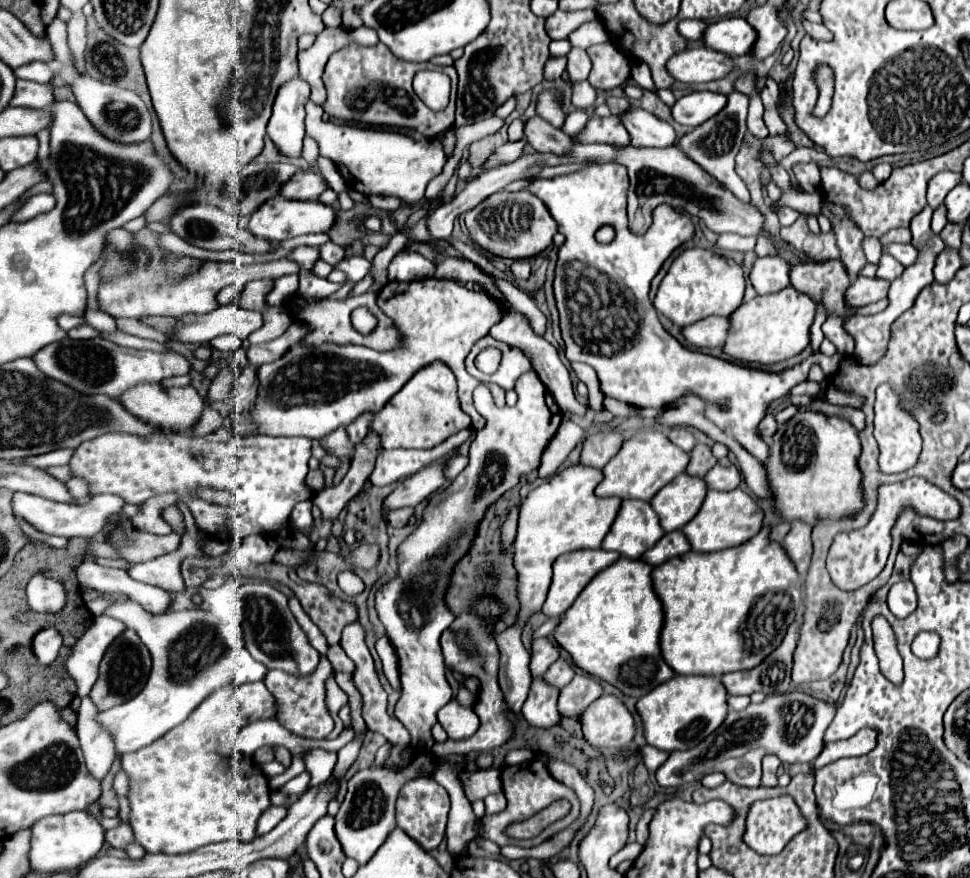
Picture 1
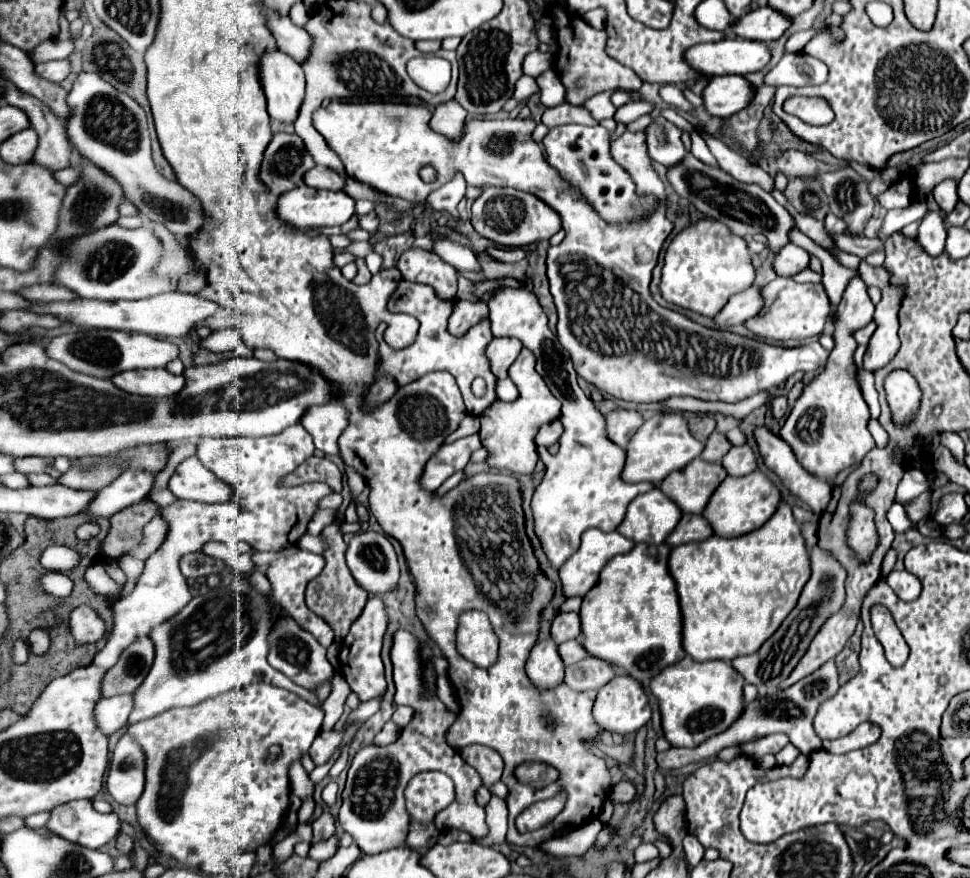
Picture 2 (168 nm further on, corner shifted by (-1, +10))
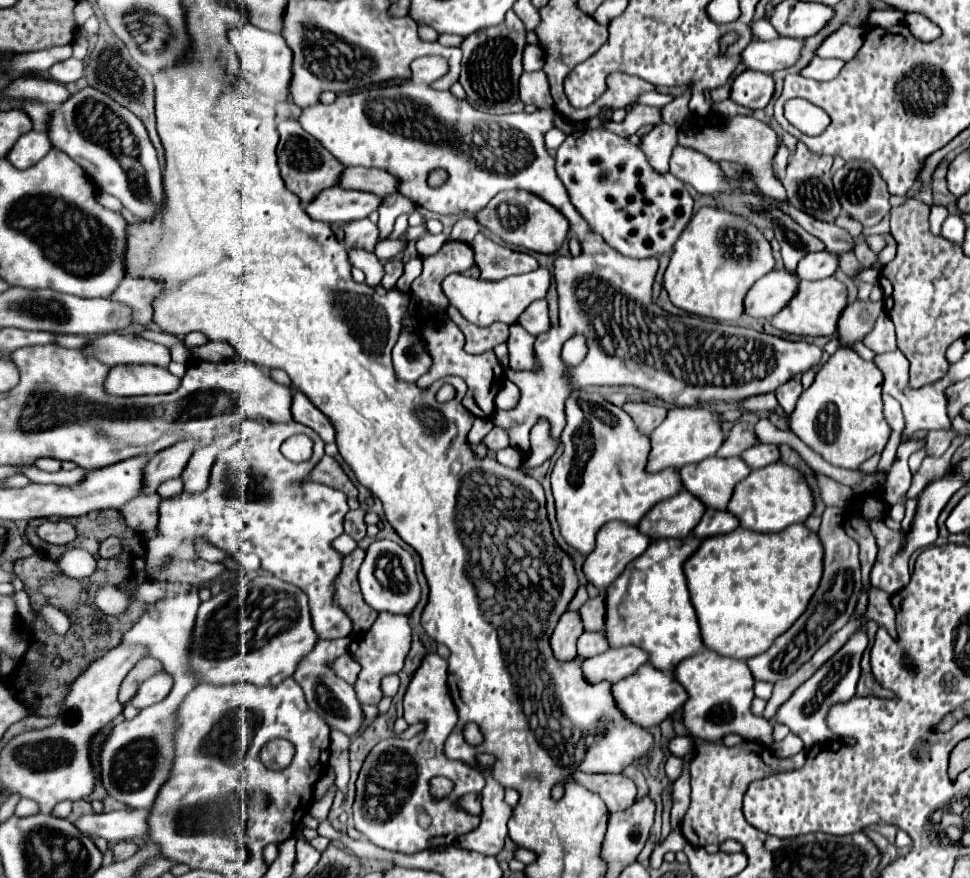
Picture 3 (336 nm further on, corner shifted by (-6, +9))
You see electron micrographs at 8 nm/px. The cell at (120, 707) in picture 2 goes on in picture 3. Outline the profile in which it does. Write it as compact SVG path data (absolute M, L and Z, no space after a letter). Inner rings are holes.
M160 671L154 677L150 677L146 683L142 683L140 691L136 693L136 697L128 705L138 707L138 709L144 709L148 705L154 705L154 703L162 701L170 693L172 685L174 685L172 675L168 675L166 671Z

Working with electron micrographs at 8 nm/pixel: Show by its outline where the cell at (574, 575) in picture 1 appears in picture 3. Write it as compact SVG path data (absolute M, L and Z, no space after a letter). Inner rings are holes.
M610 521L596 535L596 549L586 557L584 575L600 591L604 591L624 571L624 567L630 561L634 561L636 557L640 557L648 549L648 545L650 545L650 537L648 535L642 535L636 525L628 525L624 521Z

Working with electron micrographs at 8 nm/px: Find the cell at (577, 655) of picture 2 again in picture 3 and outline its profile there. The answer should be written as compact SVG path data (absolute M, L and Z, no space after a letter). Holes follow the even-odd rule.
M604 629L602 631L584 631L584 635L580 635L580 639L578 639L578 653L584 655L586 659L592 655L600 655L608 649L610 649L610 645L604 635Z

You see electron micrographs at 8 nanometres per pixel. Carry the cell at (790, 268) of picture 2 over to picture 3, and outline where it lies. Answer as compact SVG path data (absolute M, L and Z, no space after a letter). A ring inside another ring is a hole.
M820 251L820 253L812 253L806 255L800 263L798 263L798 275L800 279L808 279L808 281L818 281L818 279L826 279L832 277L838 269L838 255L830 253L830 251Z

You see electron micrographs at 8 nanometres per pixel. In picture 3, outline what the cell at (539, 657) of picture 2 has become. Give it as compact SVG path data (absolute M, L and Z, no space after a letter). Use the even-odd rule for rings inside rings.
M566 611L552 637L550 637L550 645L552 645L552 651L554 655L560 659L560 661L568 661L568 659L574 659L576 655L576 641L578 637L584 633L584 625L582 625L582 619L580 619L580 613L578 611Z

